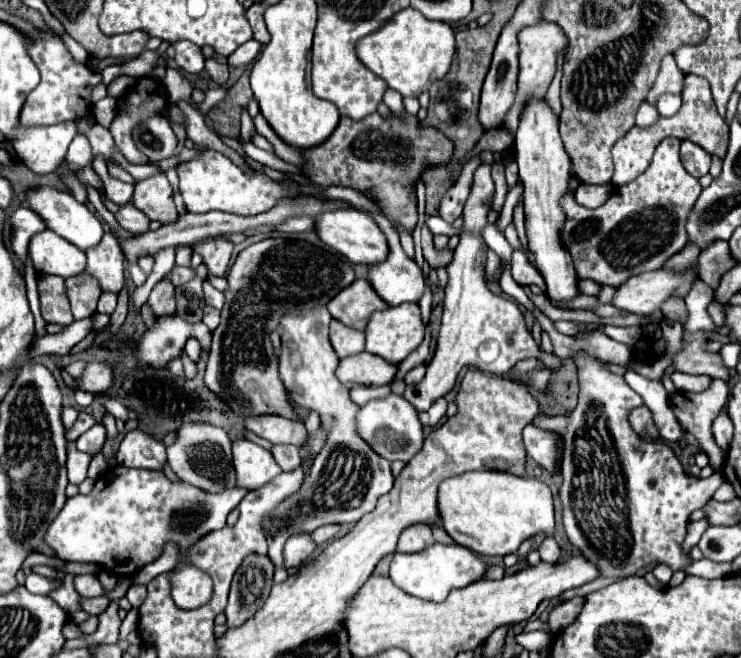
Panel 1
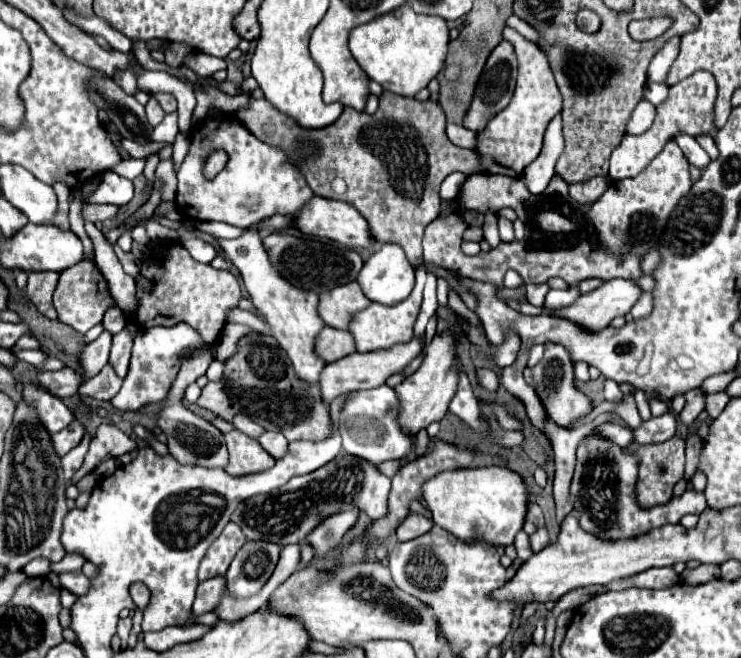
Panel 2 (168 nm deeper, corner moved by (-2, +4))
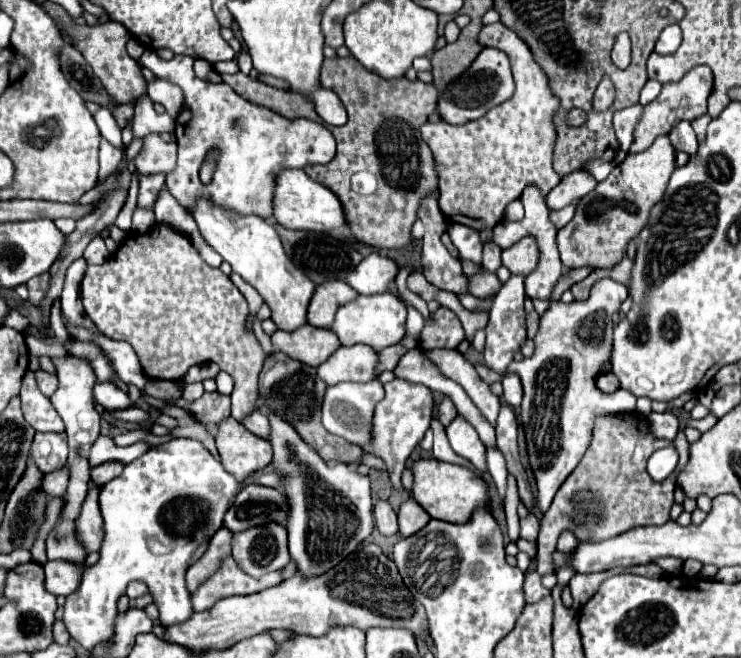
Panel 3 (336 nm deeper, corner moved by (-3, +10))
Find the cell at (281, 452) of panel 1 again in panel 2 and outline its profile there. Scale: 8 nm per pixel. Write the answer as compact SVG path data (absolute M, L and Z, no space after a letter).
M265 430L265 434L261 434L259 438L259 444L273 456L273 458L281 458L287 450L287 438L281 434L281 432L271 432L271 430Z

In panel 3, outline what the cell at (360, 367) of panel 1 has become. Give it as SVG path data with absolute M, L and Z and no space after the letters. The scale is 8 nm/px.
M342 346L318 366L318 376L328 386L338 382L370 382L374 380L378 356L370 346Z

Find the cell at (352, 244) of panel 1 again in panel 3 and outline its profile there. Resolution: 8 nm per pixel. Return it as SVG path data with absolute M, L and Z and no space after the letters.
M282 170L278 176L276 192L274 192L274 218L288 230L312 230L312 232L330 232L338 230L348 234L346 212L342 202L334 192L310 180L304 170Z

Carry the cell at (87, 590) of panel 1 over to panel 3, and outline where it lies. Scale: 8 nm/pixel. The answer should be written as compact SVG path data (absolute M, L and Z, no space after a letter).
M50 560L44 564L46 590L56 596L68 596L74 592L82 580L82 566L70 560Z

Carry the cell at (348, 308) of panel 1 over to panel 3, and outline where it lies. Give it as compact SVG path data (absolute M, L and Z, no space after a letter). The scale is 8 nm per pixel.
M326 280L316 286L316 292L308 306L308 324L318 328L330 328L338 306L354 300L358 292L342 280Z

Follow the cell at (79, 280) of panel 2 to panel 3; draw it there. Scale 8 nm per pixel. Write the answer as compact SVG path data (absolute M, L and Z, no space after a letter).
M154 226L150 232L146 234L130 234L126 238L126 242L118 248L116 254L112 254L104 264L88 264L86 272L84 272L84 278L82 278L82 302L84 302L84 310L88 314L88 318L104 332L104 336L112 338L112 340L128 340L138 358L140 358L140 364L146 372L146 376L150 378L160 378L160 380L182 380L184 374L188 372L190 366L194 364L206 364L206 362L216 362L220 366L220 370L228 372L232 378L234 378L234 390L230 396L231 398L231 416L236 420L244 420L250 412L254 412L256 408L256 400L258 400L258 372L262 368L262 360L264 360L264 350L262 346L258 344L258 340L252 336L252 334L246 334L244 332L244 320L248 316L248 304L246 304L246 298L240 294L240 290L232 284L232 280L220 270L220 268L212 268L208 264L204 264L204 260L200 258L198 250L192 246L190 238L184 236L182 232L176 232L174 228L170 226Z

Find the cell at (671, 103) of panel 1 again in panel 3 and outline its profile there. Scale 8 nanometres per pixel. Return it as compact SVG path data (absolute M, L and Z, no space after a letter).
M648 80L648 84L646 84L646 86L642 88L642 92L640 92L640 104L642 104L642 106L650 104L650 102L660 94L660 90L662 90L662 84L660 84L660 82Z

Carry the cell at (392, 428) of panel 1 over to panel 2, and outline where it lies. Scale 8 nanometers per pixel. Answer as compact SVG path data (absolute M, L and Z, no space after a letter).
M387 384L377 386L373 390L351 392L341 408L337 424L339 424L339 434L343 438L343 450L351 456L363 458L373 464L385 460L399 460L413 448L411 446L413 438L409 438L397 426L397 394Z

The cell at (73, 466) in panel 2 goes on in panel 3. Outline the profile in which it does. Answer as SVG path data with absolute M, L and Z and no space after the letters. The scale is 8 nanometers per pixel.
M64 466L64 468L58 468L50 474L46 474L46 480L42 484L42 490L50 492L50 496L62 496L68 488L68 478L70 478L70 470Z

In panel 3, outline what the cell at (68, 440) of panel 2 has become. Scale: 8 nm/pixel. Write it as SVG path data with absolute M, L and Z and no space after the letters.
M46 432L46 434L36 434L32 440L32 450L30 450L34 462L42 472L52 472L58 470L66 464L68 458L68 444L66 444L66 432Z

